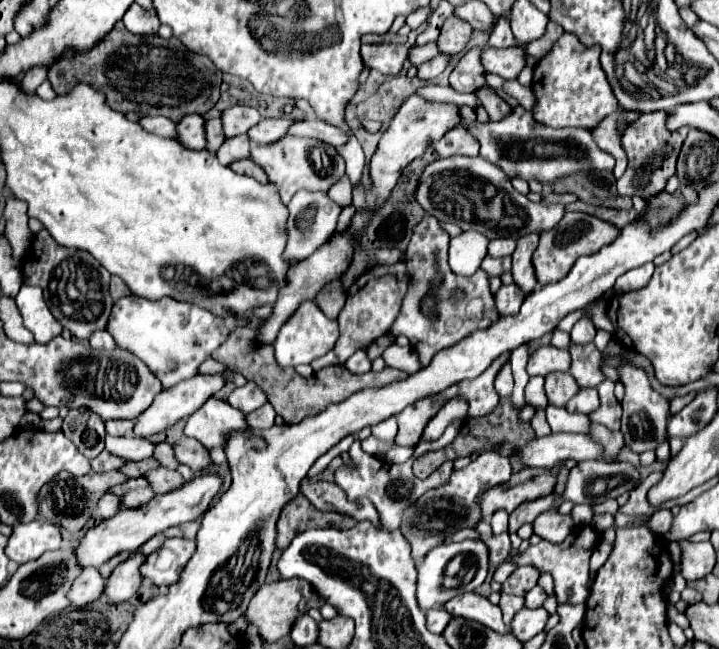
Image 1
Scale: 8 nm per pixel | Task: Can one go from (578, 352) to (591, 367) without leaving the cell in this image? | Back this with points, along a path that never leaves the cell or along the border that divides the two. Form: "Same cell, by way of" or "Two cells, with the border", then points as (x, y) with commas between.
Same cell, by way of (585, 360)

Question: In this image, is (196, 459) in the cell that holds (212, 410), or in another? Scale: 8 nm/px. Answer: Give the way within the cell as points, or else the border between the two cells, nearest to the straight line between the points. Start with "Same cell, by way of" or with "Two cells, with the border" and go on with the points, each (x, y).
Two cells, with the border (184, 436), (197, 439), (197, 441), (200, 441), (207, 449), (209, 449)

